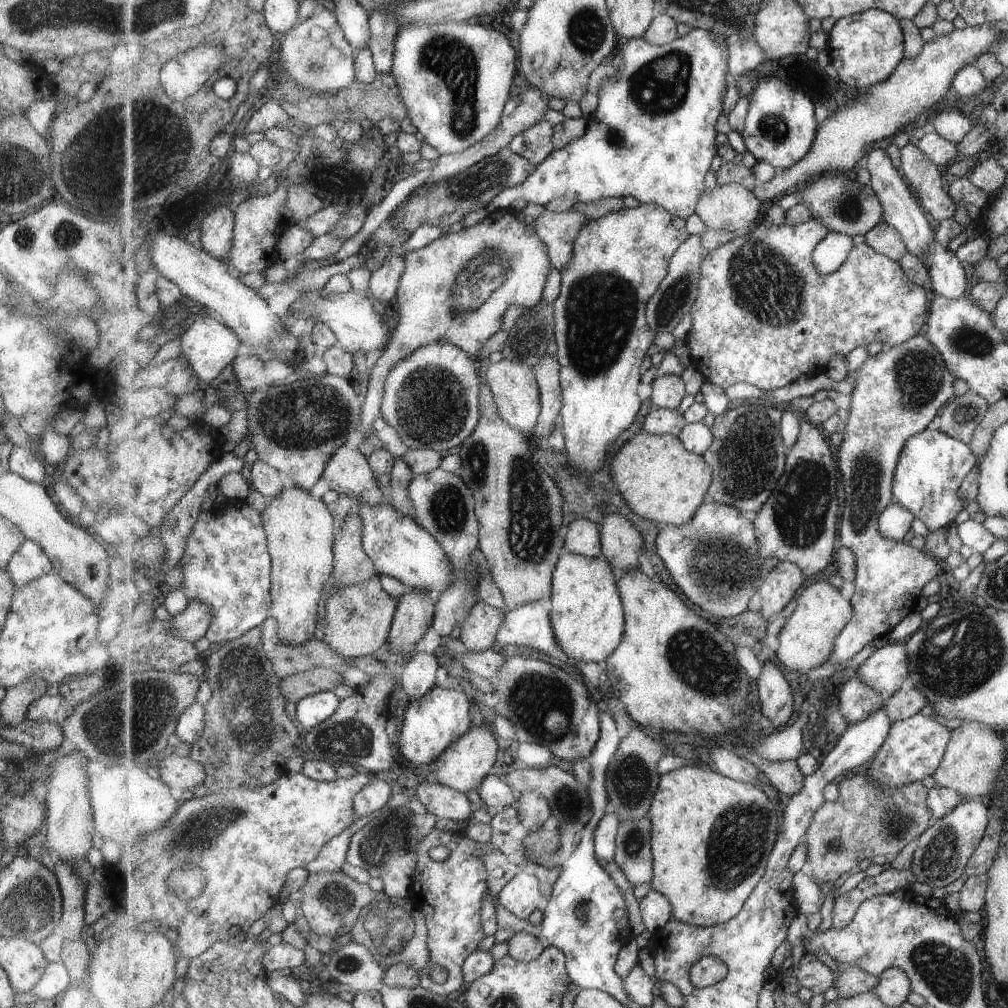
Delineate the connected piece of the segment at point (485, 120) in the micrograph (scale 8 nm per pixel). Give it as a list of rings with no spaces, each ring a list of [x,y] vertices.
[[[444,22],[444,23],[413,23],[398,28],[398,33],[395,41],[395,52],[393,57],[392,75],[396,78],[399,90],[404,98],[404,104],[408,111],[408,117],[412,124],[416,127],[417,132],[423,134],[426,140],[425,142],[438,148],[443,155],[449,153],[461,153],[464,150],[470,149],[473,145],[484,140],[492,130],[497,128],[502,118],[505,115],[505,107],[508,104],[508,100],[511,96],[511,90],[513,90],[513,82],[515,82],[515,76],[519,72],[519,66],[517,66],[517,50],[513,48],[511,40],[507,37],[505,32],[501,32],[497,28],[494,28],[493,24],[484,26],[483,24],[471,24],[471,22]]]

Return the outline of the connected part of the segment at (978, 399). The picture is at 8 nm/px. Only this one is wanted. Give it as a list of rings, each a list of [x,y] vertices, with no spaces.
[[[971,390],[964,395],[955,396],[939,414],[939,430],[971,444],[974,432],[983,422],[990,405],[984,396]]]

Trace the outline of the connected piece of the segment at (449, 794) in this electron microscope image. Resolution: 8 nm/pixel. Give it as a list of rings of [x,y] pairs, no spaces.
[[[422,781],[412,792],[425,806],[427,812],[437,818],[450,818],[451,820],[467,820],[473,814],[471,800],[464,792],[448,787],[436,781]]]

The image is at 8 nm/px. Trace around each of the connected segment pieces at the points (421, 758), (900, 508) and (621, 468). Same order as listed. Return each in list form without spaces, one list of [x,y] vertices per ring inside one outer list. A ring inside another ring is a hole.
[[[436,686],[424,697],[409,703],[403,717],[403,729],[397,742],[397,749],[409,762],[429,764],[435,761],[471,728],[471,706],[474,704],[464,686],[461,690]]]
[[[891,503],[880,516],[880,529],[890,539],[905,540],[911,535],[911,524],[915,520],[912,510],[901,503]]]
[[[678,408],[651,410],[645,417],[643,430],[612,458],[611,477],[620,490],[625,509],[661,526],[681,526],[707,502],[713,471],[704,455],[690,451],[680,439],[688,423]]]

